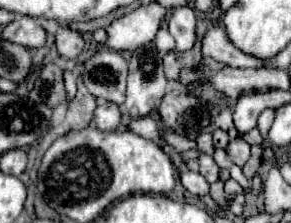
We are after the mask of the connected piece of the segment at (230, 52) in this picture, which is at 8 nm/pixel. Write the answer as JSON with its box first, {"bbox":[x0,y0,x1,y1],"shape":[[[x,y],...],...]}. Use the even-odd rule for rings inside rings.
{"bbox":[201,24,263,68],"shape":[[[213,24],[207,26],[207,32],[201,40],[201,52],[203,56],[211,56],[217,62],[231,66],[231,68],[261,68],[263,66],[263,60],[239,52],[227,40],[223,26],[213,26]]]}

